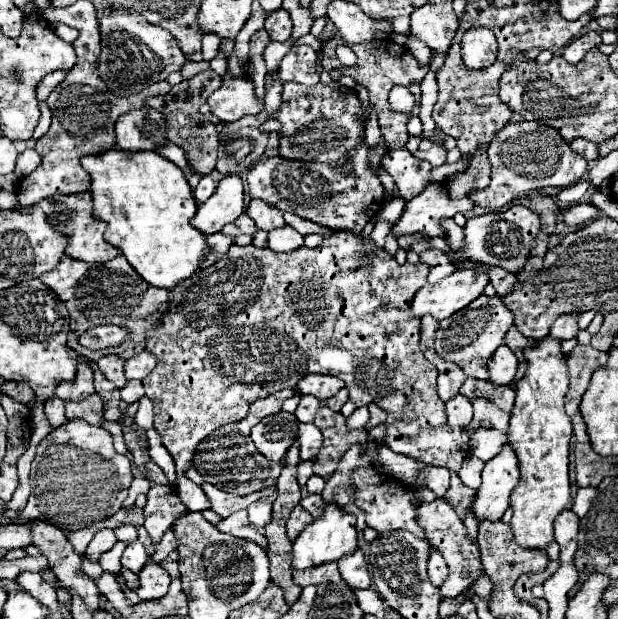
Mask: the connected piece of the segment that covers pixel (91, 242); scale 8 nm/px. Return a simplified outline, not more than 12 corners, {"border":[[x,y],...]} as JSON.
{"border":[[89,191],[55,195],[39,207],[67,233],[67,255],[97,263],[119,251],[103,237]]}

